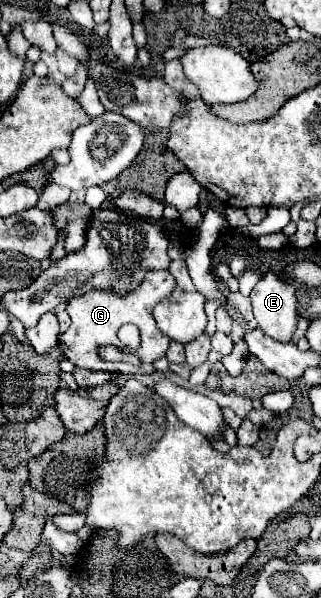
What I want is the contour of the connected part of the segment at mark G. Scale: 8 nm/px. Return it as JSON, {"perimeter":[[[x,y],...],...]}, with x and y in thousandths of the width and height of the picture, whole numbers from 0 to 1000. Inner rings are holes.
{"perimeter":[[[477,452],[452,458],[439,468],[439,478],[414,485],[408,492],[364,492],[352,482],[290,482],[252,495],[227,495],[209,508],[209,525],[221,532],[221,545],[202,559],[184,562],[184,582],[190,589],[246,615],[283,615],[283,619],[333,619],[333,622],[371,622],[371,625],[470,625],[477,605],[489,599],[508,599],[526,582],[526,565],[514,565],[495,548],[483,545],[477,515],[520,498],[520,492],[539,488],[539,478],[551,478],[545,465],[526,458],[526,452]],[[383,542],[421,542],[439,555],[439,582],[414,592],[433,599],[433,609],[396,609],[396,605],[340,605],[321,602],[302,589],[308,579],[352,575],[371,579],[364,552]]]}

